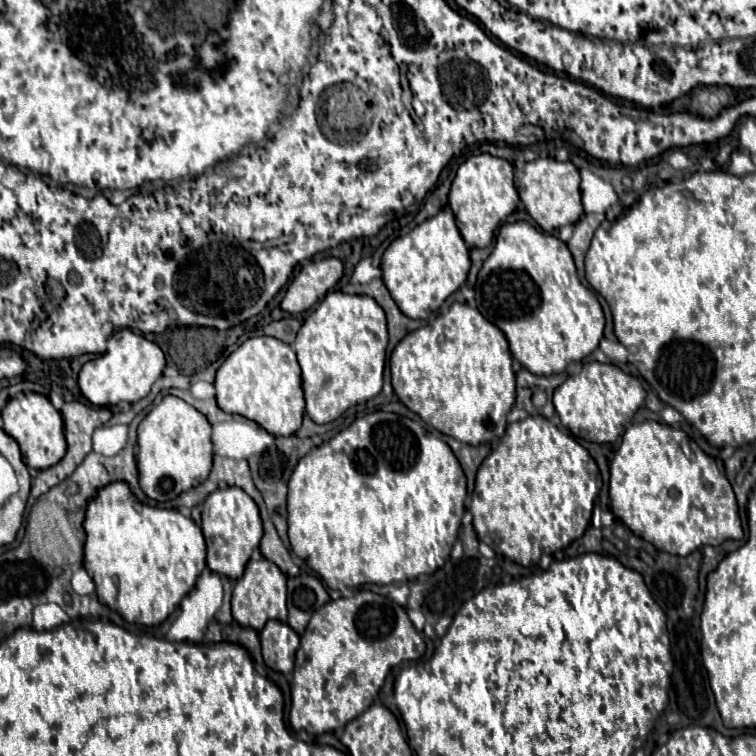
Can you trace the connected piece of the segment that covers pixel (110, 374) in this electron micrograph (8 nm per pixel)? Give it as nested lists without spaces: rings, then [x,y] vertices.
[[[118,331],[104,353],[100,353],[96,359],[90,359],[84,363],[80,375],[78,375],[78,385],[84,393],[84,397],[98,407],[108,407],[108,405],[118,405],[122,401],[140,401],[150,393],[150,387],[154,381],[162,375],[166,367],[166,357],[162,349],[148,341],[144,335],[134,333],[134,331]]]

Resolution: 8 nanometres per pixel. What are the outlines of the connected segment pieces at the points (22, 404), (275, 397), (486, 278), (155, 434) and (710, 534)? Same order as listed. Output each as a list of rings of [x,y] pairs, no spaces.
[[[20,393],[6,403],[6,407],[2,409],[2,419],[4,419],[4,431],[20,443],[22,459],[28,467],[48,469],[66,455],[66,439],[62,427],[64,421],[48,397],[38,393]]]
[[[252,337],[244,341],[216,371],[214,386],[220,409],[252,419],[272,435],[288,437],[302,425],[302,371],[294,349],[276,337]]]
[[[526,221],[504,223],[496,235],[494,251],[484,261],[478,283],[474,287],[478,311],[496,327],[500,327],[510,343],[514,359],[518,359],[534,375],[562,373],[570,361],[580,361],[590,355],[604,331],[604,313],[596,295],[588,291],[576,273],[576,265],[568,245],[556,235],[544,233]]]
[[[164,397],[138,427],[140,485],[150,499],[170,501],[180,491],[202,483],[212,469],[212,427],[208,419],[178,397]]]
[[[640,421],[626,429],[622,445],[610,463],[610,507],[634,535],[674,555],[688,555],[704,545],[720,545],[724,539],[742,539],[738,505],[726,475],[682,429],[658,421]]]

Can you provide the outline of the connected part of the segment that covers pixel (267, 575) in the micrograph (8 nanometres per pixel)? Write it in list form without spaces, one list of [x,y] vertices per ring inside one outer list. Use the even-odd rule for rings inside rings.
[[[268,559],[248,561],[244,575],[234,583],[232,615],[240,625],[254,627],[256,631],[260,631],[268,619],[286,621],[286,575],[276,563]]]

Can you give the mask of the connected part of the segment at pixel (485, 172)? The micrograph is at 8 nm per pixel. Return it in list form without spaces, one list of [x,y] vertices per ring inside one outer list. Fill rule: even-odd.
[[[480,153],[468,157],[460,167],[450,187],[450,209],[456,215],[456,225],[470,247],[488,247],[496,229],[518,207],[518,191],[514,187],[514,167],[510,161]]]

